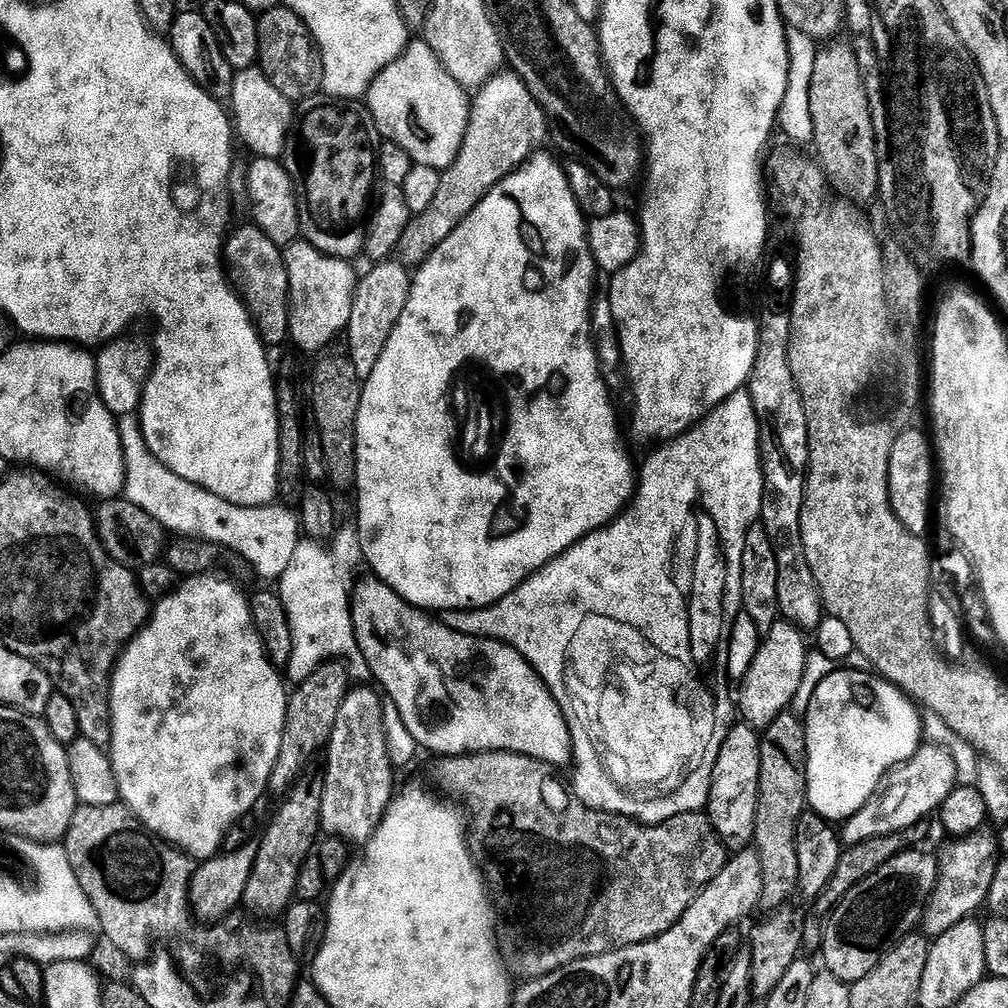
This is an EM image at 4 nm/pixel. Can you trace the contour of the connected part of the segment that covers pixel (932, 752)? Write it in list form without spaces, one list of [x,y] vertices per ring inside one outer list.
[[[940,742],[921,743],[911,759],[893,769],[887,777],[884,791],[886,790],[889,804],[886,810],[890,814],[899,814],[904,820],[903,825],[911,827],[927,819],[928,814],[933,815],[957,784],[957,768],[949,749]]]

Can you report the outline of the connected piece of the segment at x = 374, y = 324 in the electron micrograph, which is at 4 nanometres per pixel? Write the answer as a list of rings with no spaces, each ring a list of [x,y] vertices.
[[[399,259],[381,260],[373,263],[371,267],[365,276],[363,273],[359,277],[346,333],[348,357],[354,362],[354,370],[361,378],[369,376],[374,366],[378,366],[378,358],[382,358],[382,350],[386,350],[386,342],[398,318],[402,318],[402,310],[406,310],[413,282],[409,269],[401,264]]]

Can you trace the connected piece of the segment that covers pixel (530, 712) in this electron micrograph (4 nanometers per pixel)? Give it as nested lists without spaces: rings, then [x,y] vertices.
[[[369,578],[364,580],[360,585],[355,585],[354,591],[351,593],[352,598],[352,621],[356,627],[356,641],[360,647],[360,656],[362,660],[368,663],[368,668],[372,671],[372,676],[377,680],[375,683],[382,689],[383,695],[387,699],[392,700],[397,706],[399,713],[405,722],[406,729],[413,735],[417,745],[421,749],[429,748],[432,752],[437,752],[437,757],[447,758],[449,756],[466,756],[477,752],[517,752],[519,756],[529,756],[530,758],[538,758],[547,764],[557,766],[566,765],[572,759],[572,729],[570,720],[564,717],[564,708],[562,704],[552,696],[552,692],[544,684],[532,664],[519,652],[516,648],[512,648],[510,644],[505,644],[502,640],[490,640],[482,636],[467,636],[461,632],[455,632],[448,627],[447,623],[440,624],[427,611],[413,608],[412,605],[406,603],[389,584],[382,580]]]

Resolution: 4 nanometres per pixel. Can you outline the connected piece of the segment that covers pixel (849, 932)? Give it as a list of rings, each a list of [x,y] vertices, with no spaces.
[[[909,850],[890,858],[870,878],[858,882],[850,894],[840,899],[822,928],[823,967],[842,983],[857,984],[899,940],[921,927],[924,909],[940,880],[940,865],[935,855],[924,850]]]

